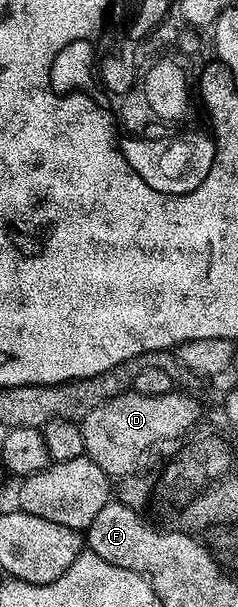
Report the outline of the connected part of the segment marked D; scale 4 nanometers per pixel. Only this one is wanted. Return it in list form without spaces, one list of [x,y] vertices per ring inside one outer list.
[[[129,392],[102,404],[102,408],[94,408],[82,419],[80,431],[84,437],[84,453],[102,472],[106,472],[113,479],[119,480],[125,474],[133,470],[136,461],[143,456],[146,449],[151,449],[155,441],[172,434],[179,434],[184,431],[184,427],[190,422],[198,421],[202,418],[200,406],[192,399],[193,395],[188,392],[173,392],[162,396],[142,396],[135,392]]]

